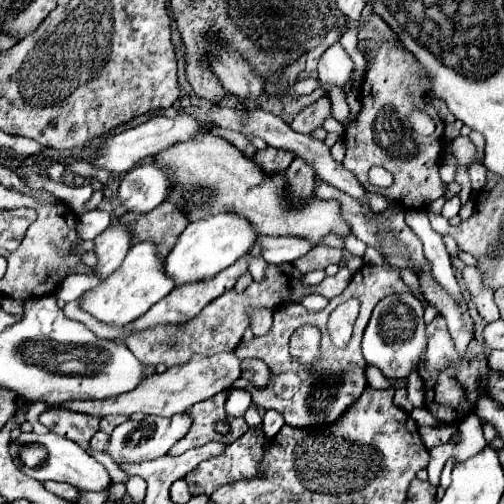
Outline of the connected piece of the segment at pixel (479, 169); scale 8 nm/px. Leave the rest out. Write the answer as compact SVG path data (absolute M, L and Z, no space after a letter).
M472 163L472 165L468 167L468 175L470 175L470 181L472 181L472 189L474 189L474 191L480 191L480 189L484 187L484 183L486 183L486 173L488 173L488 169L486 169L482 163Z

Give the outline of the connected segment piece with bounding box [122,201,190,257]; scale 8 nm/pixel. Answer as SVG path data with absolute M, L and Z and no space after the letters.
M162 201L158 207L154 207L154 211L148 211L146 215L136 215L130 211L122 215L122 221L132 227L134 243L154 241L162 257L168 255L168 251L176 245L176 239L190 223L188 217L168 201Z

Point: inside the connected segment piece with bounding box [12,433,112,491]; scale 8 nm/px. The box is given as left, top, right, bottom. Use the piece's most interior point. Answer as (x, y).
(68, 462)

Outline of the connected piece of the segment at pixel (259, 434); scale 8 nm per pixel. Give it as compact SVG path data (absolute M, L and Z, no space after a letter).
M258 427L258 429L248 429L240 439L236 439L230 447L226 447L226 451L224 451L220 457L208 459L208 461L200 463L194 471L190 471L190 473L184 477L184 481L186 481L188 487L190 487L190 493L194 493L194 495L212 495L212 491L216 491L220 485L260 477L260 463L262 463L262 457L264 457L262 441L264 441L264 431L262 431L262 427Z

